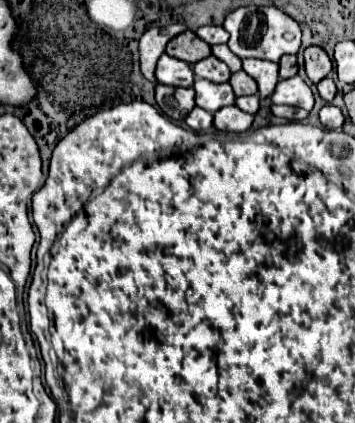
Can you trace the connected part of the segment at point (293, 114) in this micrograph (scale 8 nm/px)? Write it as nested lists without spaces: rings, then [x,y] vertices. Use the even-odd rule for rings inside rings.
[[[272,106],[272,114],[274,116],[280,116],[280,118],[286,118],[286,120],[304,120],[308,116],[306,110],[300,110],[300,108],[294,108],[294,106]]]

